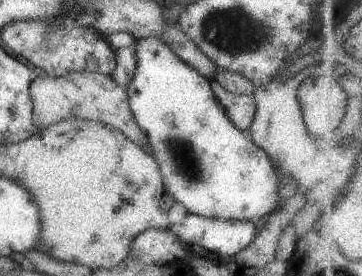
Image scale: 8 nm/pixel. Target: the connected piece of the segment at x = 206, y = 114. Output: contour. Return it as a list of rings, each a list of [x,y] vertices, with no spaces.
[[[158,36],[146,37],[138,39],[135,44],[134,55],[136,55],[137,65],[134,74],[131,76],[130,82],[124,87],[127,92],[126,96],[128,97],[129,109],[131,110],[134,122],[143,130],[148,144],[152,147],[152,158],[156,161],[156,164],[158,164],[161,179],[168,196],[170,196],[174,202],[181,202],[188,213],[211,219],[230,219],[235,221],[251,220],[254,222],[261,216],[264,216],[264,214],[269,216],[272,211],[278,208],[276,202],[278,202],[279,198],[277,193],[276,172],[274,172],[274,168],[272,168],[270,157],[249,139],[248,133],[238,130],[232,124],[232,121],[226,116],[226,112],[224,112],[222,105],[214,96],[207,78],[198,74],[196,70],[189,67],[182,59],[179,59],[164,41]]]

